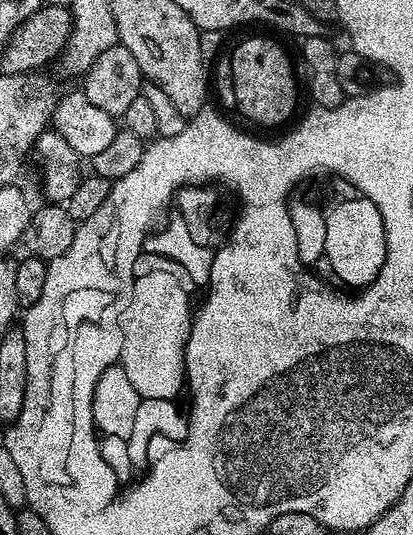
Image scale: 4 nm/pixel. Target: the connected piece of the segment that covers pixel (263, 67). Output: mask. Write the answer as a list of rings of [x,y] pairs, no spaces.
[[[248,36],[233,50],[232,96],[241,114],[264,128],[284,124],[292,115],[297,115],[296,72],[278,41],[268,36]]]

